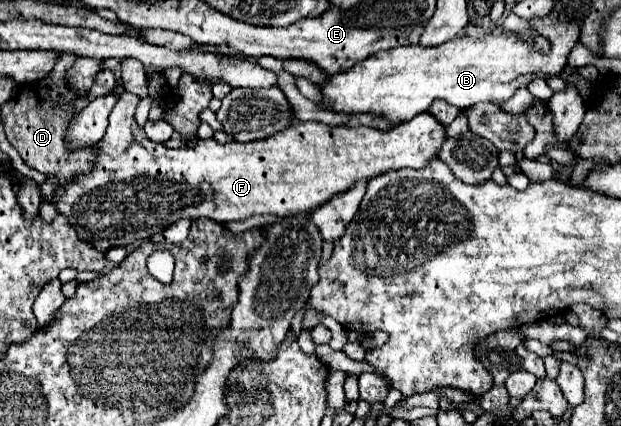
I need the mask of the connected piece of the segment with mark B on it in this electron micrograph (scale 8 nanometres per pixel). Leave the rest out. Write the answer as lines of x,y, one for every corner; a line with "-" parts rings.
544,16
536,22
530,20
530,26
534,28
536,34
542,34
552,42
550,54
540,52
534,46
530,34
520,34
524,40
516,40
516,32
510,32
506,36
490,34
484,40
472,40
472,38
458,36
458,38
444,42
440,46
434,46
434,48
398,46
392,50
376,52
376,54
372,54
372,58
366,58
364,62
358,62
356,66
352,66
352,70
330,76
328,82
324,86
320,86
318,106
332,110
336,114
350,116
350,118
370,114
370,116
380,116
390,124
404,124
404,122
412,120
416,114
426,112
430,108
432,100
436,100
436,98
444,98
446,102
450,102
458,108
470,108
478,102
500,104
500,102
508,100
514,94
514,90
524,88
532,78
536,78
536,76
546,78
552,74
560,74
566,66
566,58
572,50
572,46
580,38
580,22
560,22
556,16

